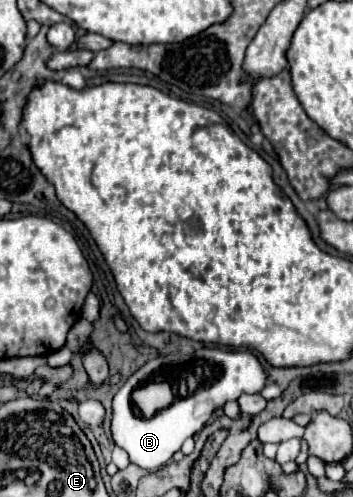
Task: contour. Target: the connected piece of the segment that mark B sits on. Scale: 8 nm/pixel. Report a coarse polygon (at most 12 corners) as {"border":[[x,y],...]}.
{"border":[[250,350],[214,358],[220,376],[188,398],[136,416],[136,370],[112,400],[112,440],[132,464],[160,470],[228,400],[262,392]]}

